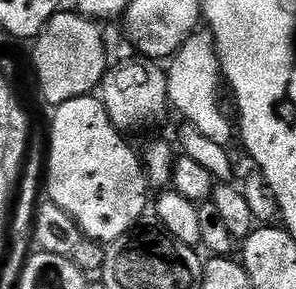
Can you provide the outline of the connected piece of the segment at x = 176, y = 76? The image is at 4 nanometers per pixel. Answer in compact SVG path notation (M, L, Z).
M205 30L194 32L193 37L172 57L170 64L173 65L168 65L167 73L172 107L176 110L178 108L186 116L184 119L197 127L199 134L207 134L211 142L232 145L232 140L235 140L235 124L225 117L225 112L221 109L223 73L212 35Z

